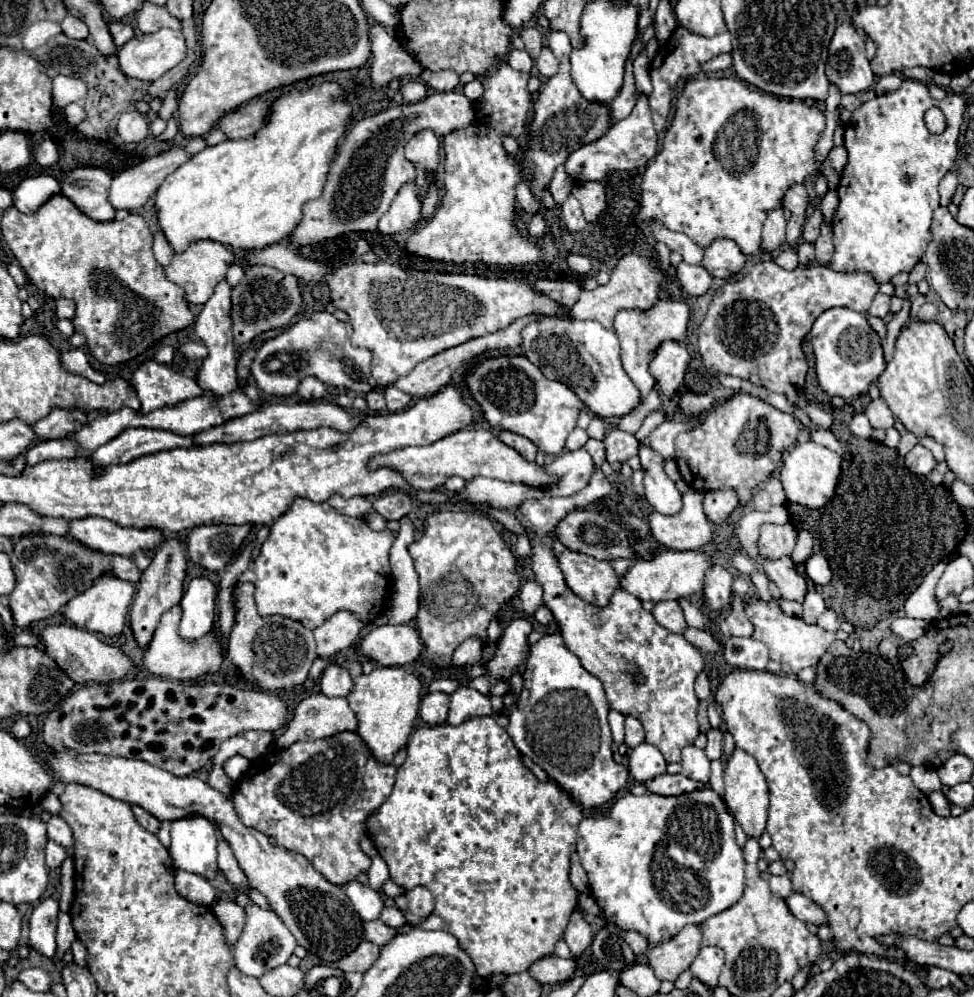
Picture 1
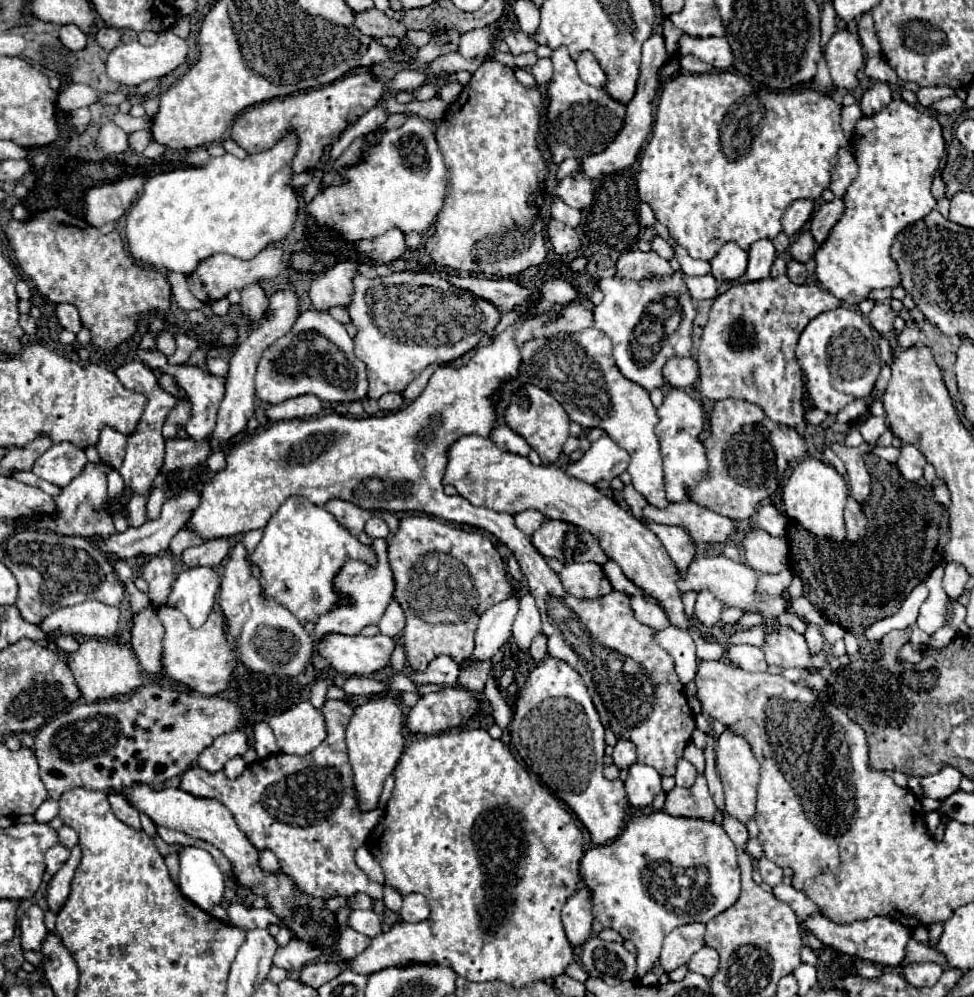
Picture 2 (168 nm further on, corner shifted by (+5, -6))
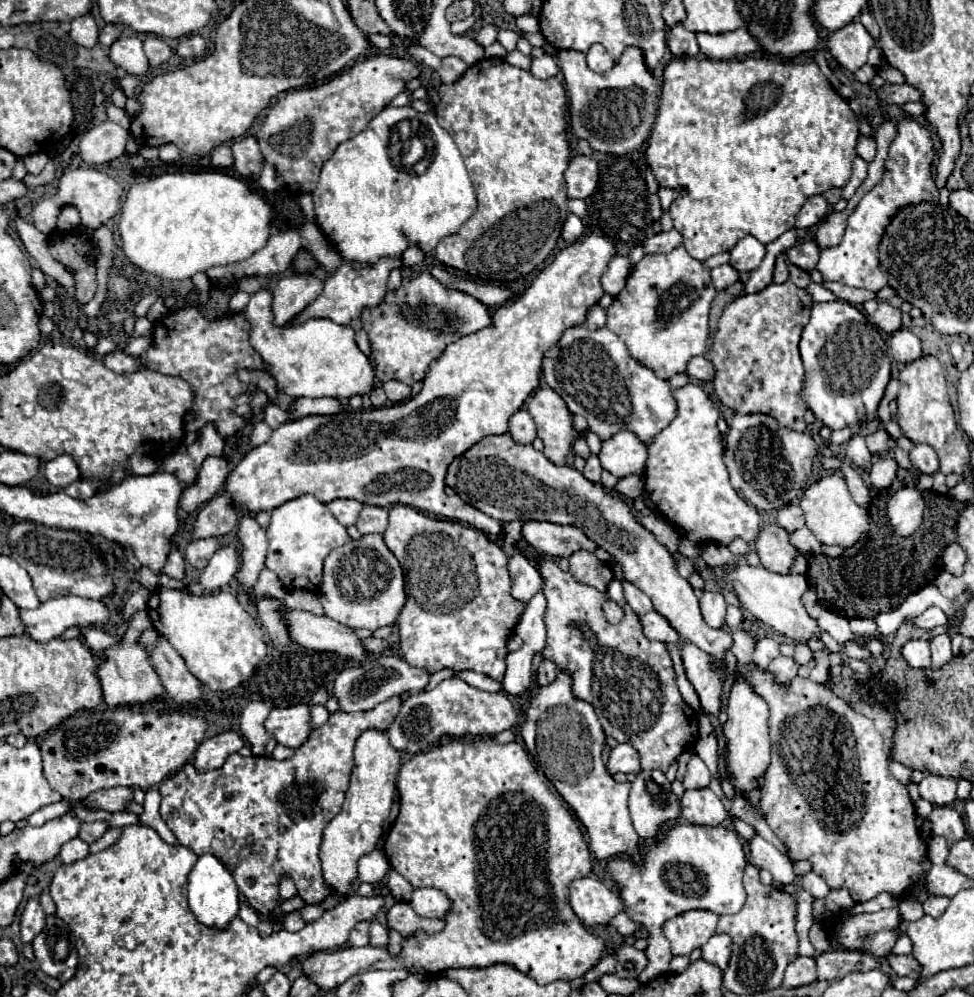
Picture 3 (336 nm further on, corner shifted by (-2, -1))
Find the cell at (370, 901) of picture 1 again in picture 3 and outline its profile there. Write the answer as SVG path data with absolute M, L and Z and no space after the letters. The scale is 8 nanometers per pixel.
M371 923L371 931L369 931L369 945L371 947L387 947L389 945L389 929L381 923Z

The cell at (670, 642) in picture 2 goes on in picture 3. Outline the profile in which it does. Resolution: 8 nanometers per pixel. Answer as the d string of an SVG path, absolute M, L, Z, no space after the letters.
M655 611L641 615L639 623L641 623L643 635L647 639L655 639L655 641L663 641L663 643L669 641L669 643L675 643L675 645L681 641L681 635L669 625L669 621Z

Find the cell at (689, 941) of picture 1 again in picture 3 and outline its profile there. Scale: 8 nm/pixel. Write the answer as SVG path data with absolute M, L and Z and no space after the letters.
M693 909L671 917L663 925L663 935L671 943L673 955L689 955L693 949L703 947L717 927L717 913L707 909Z

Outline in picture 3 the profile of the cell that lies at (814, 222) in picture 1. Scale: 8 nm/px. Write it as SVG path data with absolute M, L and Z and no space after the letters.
M801 241L795 243L789 251L787 251L787 259L797 265L803 271L813 271L817 261L819 261L819 247L815 241Z

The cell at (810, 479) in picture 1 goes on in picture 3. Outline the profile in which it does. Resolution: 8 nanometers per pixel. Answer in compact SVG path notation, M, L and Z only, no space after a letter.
M827 475L819 483L813 483L801 497L801 509L805 511L807 527L823 545L837 545L837 547L851 547L863 533L869 531L869 515L863 507L859 507L847 489L847 483L839 475Z

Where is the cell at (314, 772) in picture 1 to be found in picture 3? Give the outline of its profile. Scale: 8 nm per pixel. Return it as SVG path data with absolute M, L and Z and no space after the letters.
M391 697L365 713L343 713L337 711L329 715L327 723L315 729L305 745L301 745L291 759L275 761L271 757L241 757L239 753L227 757L223 767L197 773L193 765L183 765L175 775L171 775L161 791L161 817L167 827L177 837L177 843L189 847L195 855L211 853L219 857L223 865L233 873L239 891L247 897L249 905L263 917L273 911L273 903L277 901L277 889L281 877L293 879L299 897L309 905L321 903L329 891L323 883L323 873L319 865L319 845L323 837L323 829L331 817L335 817L345 799L345 791L349 787L349 775L353 767L353 747L359 733L369 727L389 727L395 715L401 709L401 697Z

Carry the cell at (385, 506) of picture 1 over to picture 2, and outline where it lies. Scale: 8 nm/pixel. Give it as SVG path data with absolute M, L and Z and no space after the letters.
M372 516L366 526L364 526L364 532L372 538L386 538L388 536L388 524L380 518L380 516Z

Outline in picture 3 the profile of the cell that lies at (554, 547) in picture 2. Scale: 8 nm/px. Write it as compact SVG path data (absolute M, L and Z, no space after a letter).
M527 521L523 523L521 535L539 555L569 557L579 549L595 551L597 547L581 529L571 525L555 525L549 521Z

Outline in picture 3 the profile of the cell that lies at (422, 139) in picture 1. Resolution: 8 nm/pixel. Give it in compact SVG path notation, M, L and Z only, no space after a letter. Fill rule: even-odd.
M385 107L379 115L375 115L371 121L369 121L369 125L361 131L361 133L357 133L355 137L351 137L349 141L345 141L345 143L341 143L337 149L335 149L335 153L331 155L331 159L329 161L325 161L325 165L321 167L321 175L319 175L319 183L317 183L317 187L315 187L315 191L311 193L313 195L313 203L315 203L315 215L317 215L317 223L319 223L319 227L323 229L323 233L327 235L327 239L331 241L331 243L335 243L335 249L339 251L339 255L345 259L345 261L355 261L355 263L363 263L363 265L375 265L375 263L379 263L381 259L387 259L387 257L399 257L407 247L411 247L411 245L415 245L415 247L419 247L421 251L425 251L425 253L429 253L429 251L433 251L435 249L435 245L443 239L443 237L449 237L451 233L457 233L459 231L459 227L475 213L475 209L477 209L477 197L475 197L475 189L473 189L473 183L471 183L471 179L469 179L469 173L467 173L467 169L465 169L465 163L463 163L463 157L461 157L461 153L459 153L459 149L457 149L457 145L453 143L453 139L451 139L451 135L445 131L445 129L441 129L439 127L439 123L437 123L437 119L435 119L435 113L433 111L427 111L427 113L417 113L413 107ZM411 119L419 119L421 121L421 125L427 129L427 133L431 135L431 139L435 141L435 147L433 147L433 157L431 157L431 161L429 161L429 165L425 167L425 169L413 169L413 167L405 167L405 161L403 161L403 153L405 153L405 121L411 121Z

